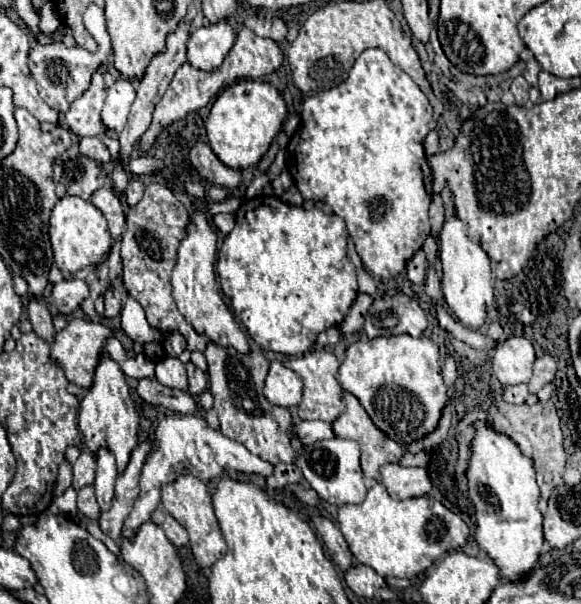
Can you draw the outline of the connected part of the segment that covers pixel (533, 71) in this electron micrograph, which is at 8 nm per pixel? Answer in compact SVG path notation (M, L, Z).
M531 58L531 60L527 62L525 70L523 70L523 76L525 76L525 80L529 82L529 86L537 86L537 76L539 76L539 72L541 72L541 64L539 64L535 58Z

